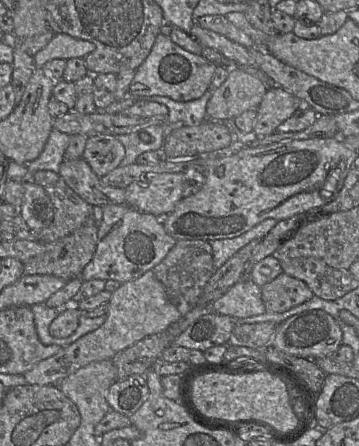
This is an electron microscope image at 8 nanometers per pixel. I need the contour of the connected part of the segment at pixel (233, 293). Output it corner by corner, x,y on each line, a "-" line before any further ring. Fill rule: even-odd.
243,278
211,304
211,310
234,319
248,318
266,312
261,287

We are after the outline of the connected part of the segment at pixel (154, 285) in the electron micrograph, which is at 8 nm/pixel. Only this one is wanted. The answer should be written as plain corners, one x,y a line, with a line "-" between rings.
153,269
140,277
124,282
112,293
108,303
106,320
98,329
87,333
77,341
62,347
55,355
37,363
23,374
30,385
53,385
92,362
112,360
119,352
137,341
165,330
180,319
179,310
170,302
163,284

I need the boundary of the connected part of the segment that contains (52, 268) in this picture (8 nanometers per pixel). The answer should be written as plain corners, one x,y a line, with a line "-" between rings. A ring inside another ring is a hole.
92,215
73,233
55,242
45,242
45,251
24,261
23,276
48,274
65,280
81,277
85,266
92,260
97,245
98,227

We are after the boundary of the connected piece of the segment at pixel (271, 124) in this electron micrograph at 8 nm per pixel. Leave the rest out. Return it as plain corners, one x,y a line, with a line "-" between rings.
269,85
257,108
253,132
266,136
276,131
277,127
288,119
298,107
298,99
285,89

